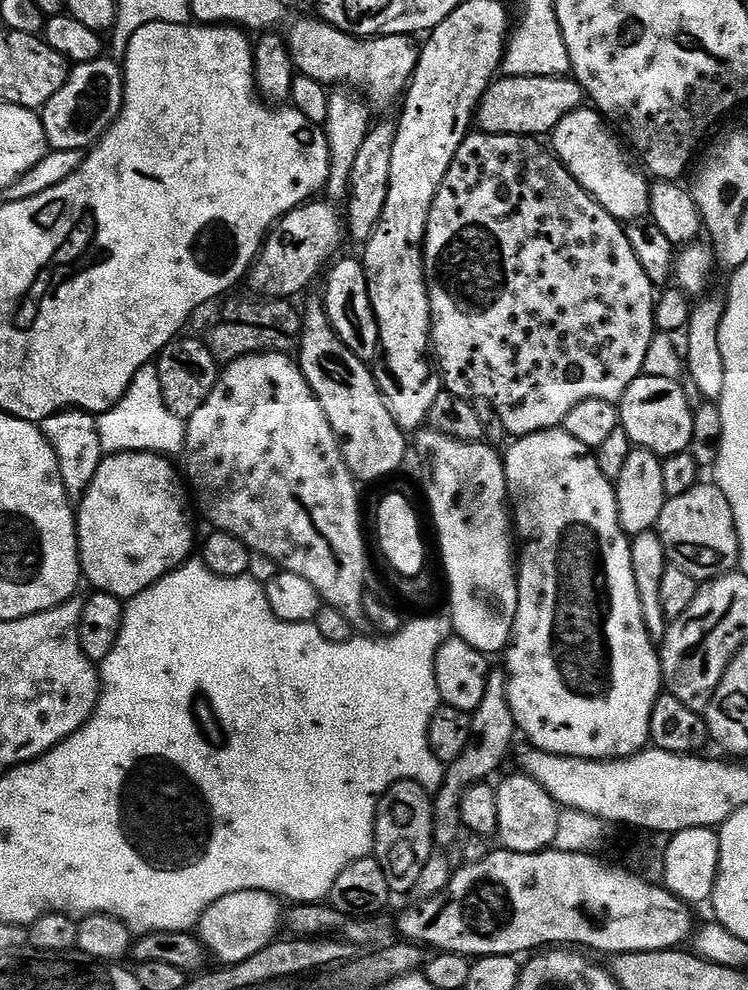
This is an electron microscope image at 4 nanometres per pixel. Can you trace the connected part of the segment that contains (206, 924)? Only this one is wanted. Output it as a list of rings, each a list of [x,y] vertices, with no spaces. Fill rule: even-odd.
[[[243,893],[240,901],[232,908],[232,916],[223,920],[220,916],[208,914],[201,919],[198,925],[198,940],[201,945],[213,956],[220,960],[221,965],[227,966],[237,964],[251,956],[260,956],[263,948],[268,948],[272,944],[274,932],[282,926],[282,916],[280,920],[281,901],[271,897],[267,893]]]

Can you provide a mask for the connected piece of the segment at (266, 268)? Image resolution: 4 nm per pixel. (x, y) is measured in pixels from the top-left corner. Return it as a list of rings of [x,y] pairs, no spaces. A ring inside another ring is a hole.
[[[323,202],[300,205],[281,219],[265,239],[264,247],[248,276],[255,295],[267,299],[288,300],[300,293],[321,270],[337,255],[344,222],[333,205]]]

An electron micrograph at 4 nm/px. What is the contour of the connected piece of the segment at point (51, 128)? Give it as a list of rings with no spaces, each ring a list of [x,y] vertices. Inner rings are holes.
[[[101,58],[75,65],[69,71],[68,80],[62,90],[58,90],[58,94],[54,94],[54,98],[50,98],[50,102],[42,109],[49,149],[91,149],[108,131],[108,127],[120,117],[123,104],[124,73],[115,59]]]

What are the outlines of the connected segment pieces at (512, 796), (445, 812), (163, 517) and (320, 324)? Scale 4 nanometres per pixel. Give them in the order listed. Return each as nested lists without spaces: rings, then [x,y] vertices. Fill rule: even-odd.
[[[517,774],[517,776],[508,776],[501,784],[495,785],[496,790],[496,832],[505,849],[510,852],[542,852],[551,849],[556,843],[558,834],[558,818],[561,809],[556,800],[538,782],[534,782],[529,776]]]
[[[489,675],[486,686],[486,698],[482,698],[482,706],[471,713],[472,741],[466,746],[462,758],[458,762],[447,765],[444,783],[434,796],[434,828],[437,833],[461,831],[459,801],[466,789],[487,781],[500,768],[500,763],[508,756],[512,748],[512,739],[518,736],[516,719],[510,710],[508,686],[503,675]]]
[[[152,452],[105,455],[98,466],[98,474],[94,474],[94,482],[90,482],[86,494],[78,502],[76,537],[80,547],[80,571],[95,591],[121,598],[137,596],[193,555],[188,508],[180,497],[176,472],[164,460],[167,459]]]
[[[323,299],[308,300],[302,307],[302,331],[298,336],[298,363],[300,373],[306,378],[315,394],[326,422],[334,430],[344,455],[344,465],[357,481],[380,480],[396,472],[404,464],[404,455],[410,444],[404,441],[405,429],[396,425],[388,409],[385,393],[380,393],[367,363],[353,354],[334,334],[324,313]]]

